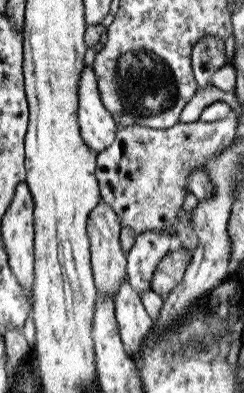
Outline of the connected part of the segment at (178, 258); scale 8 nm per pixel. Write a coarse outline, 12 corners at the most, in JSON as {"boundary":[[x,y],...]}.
{"boundary":[[166,253],[151,289],[162,297],[181,283],[192,253]]}

